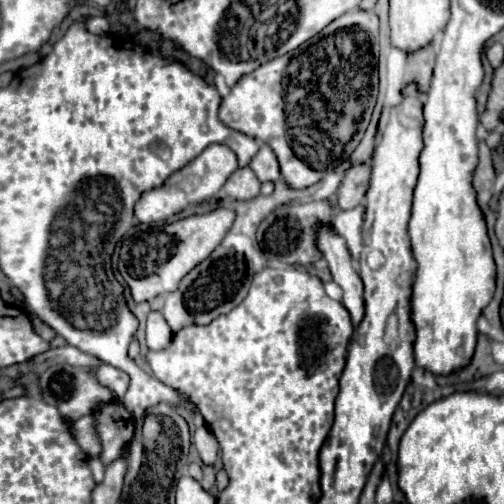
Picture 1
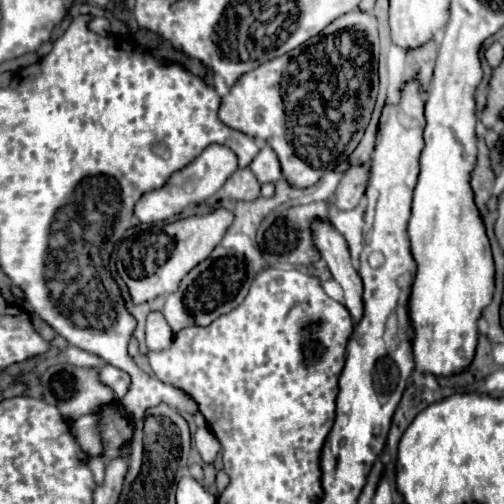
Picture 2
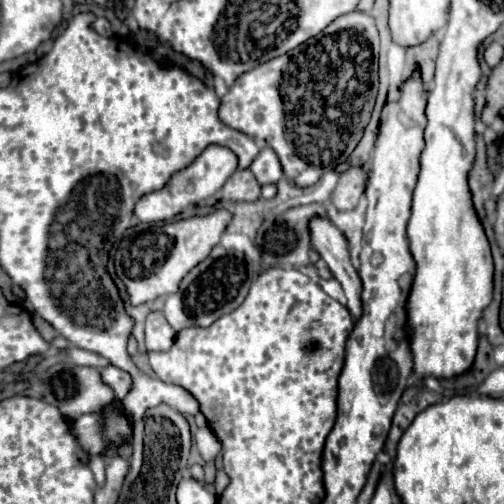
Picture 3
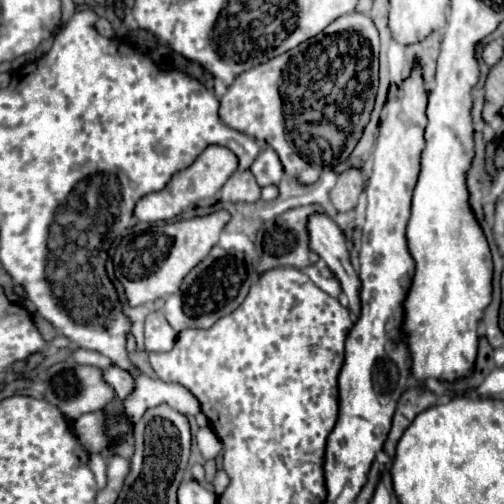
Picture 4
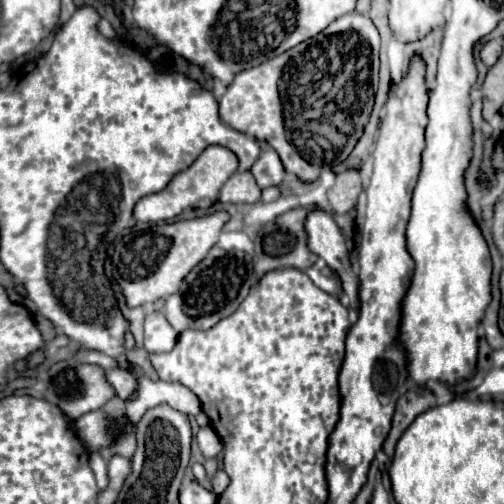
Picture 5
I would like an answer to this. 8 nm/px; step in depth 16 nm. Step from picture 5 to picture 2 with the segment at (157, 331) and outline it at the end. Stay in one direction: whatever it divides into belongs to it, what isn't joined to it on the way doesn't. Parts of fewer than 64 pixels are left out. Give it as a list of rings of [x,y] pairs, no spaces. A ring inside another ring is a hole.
[[[150,312],[146,320],[146,346],[148,350],[164,350],[172,342],[174,332],[168,328],[162,312]]]

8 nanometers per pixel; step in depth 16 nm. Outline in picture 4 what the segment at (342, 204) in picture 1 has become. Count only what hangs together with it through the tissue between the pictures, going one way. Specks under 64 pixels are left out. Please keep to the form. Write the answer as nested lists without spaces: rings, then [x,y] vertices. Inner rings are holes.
[[[348,168],[340,174],[334,190],[330,192],[330,200],[338,212],[348,212],[356,208],[360,194],[364,192],[364,176],[360,168]]]

